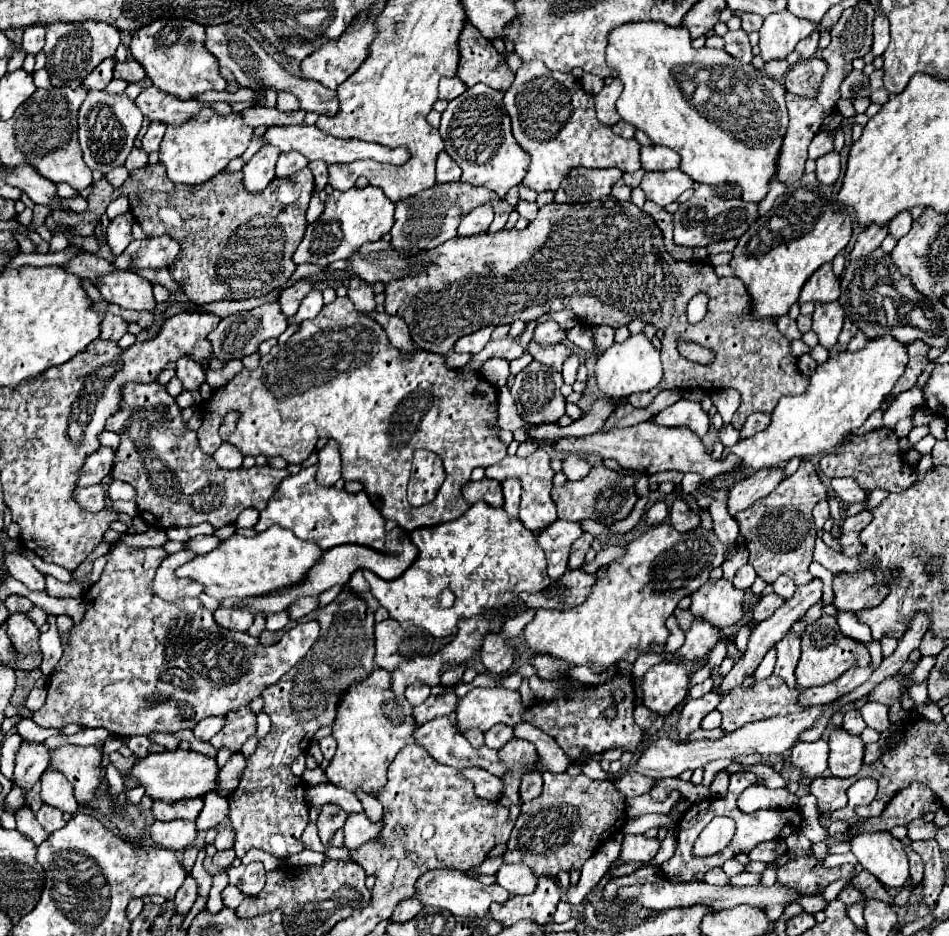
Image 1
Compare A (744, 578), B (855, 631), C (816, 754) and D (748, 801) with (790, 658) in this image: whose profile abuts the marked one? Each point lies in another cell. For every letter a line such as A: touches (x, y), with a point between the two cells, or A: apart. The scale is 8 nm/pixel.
A: apart
B: apart
C: apart
D: apart

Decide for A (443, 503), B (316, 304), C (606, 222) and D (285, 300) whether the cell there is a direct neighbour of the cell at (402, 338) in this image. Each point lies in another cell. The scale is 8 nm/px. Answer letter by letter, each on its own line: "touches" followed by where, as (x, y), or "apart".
A: touches (388, 337)
B: apart
C: touches (408, 328)
D: apart

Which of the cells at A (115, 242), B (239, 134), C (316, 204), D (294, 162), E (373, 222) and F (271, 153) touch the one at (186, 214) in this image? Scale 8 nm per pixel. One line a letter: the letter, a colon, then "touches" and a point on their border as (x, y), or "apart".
A: touches (133, 214)
B: touches (183, 182)
C: touches (307, 207)
D: touches (298, 171)
E: touches (297, 246)
F: touches (253, 192)

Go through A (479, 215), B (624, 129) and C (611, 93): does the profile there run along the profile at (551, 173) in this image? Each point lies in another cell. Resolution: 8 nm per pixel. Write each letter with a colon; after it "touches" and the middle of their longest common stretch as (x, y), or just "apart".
A: apart
B: touches (618, 135)
C: touches (596, 115)

